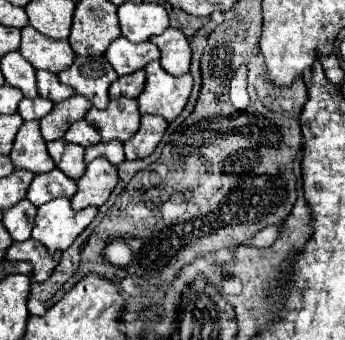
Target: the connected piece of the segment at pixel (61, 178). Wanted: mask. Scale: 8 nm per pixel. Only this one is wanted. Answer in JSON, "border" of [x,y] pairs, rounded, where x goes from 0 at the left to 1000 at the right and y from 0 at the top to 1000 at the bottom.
{"border":[[[174,497],[116,509],[99,521],[81,556],[81,585],[116,609],[162,579],[209,579],[220,568],[220,532],[186,515]]]}

